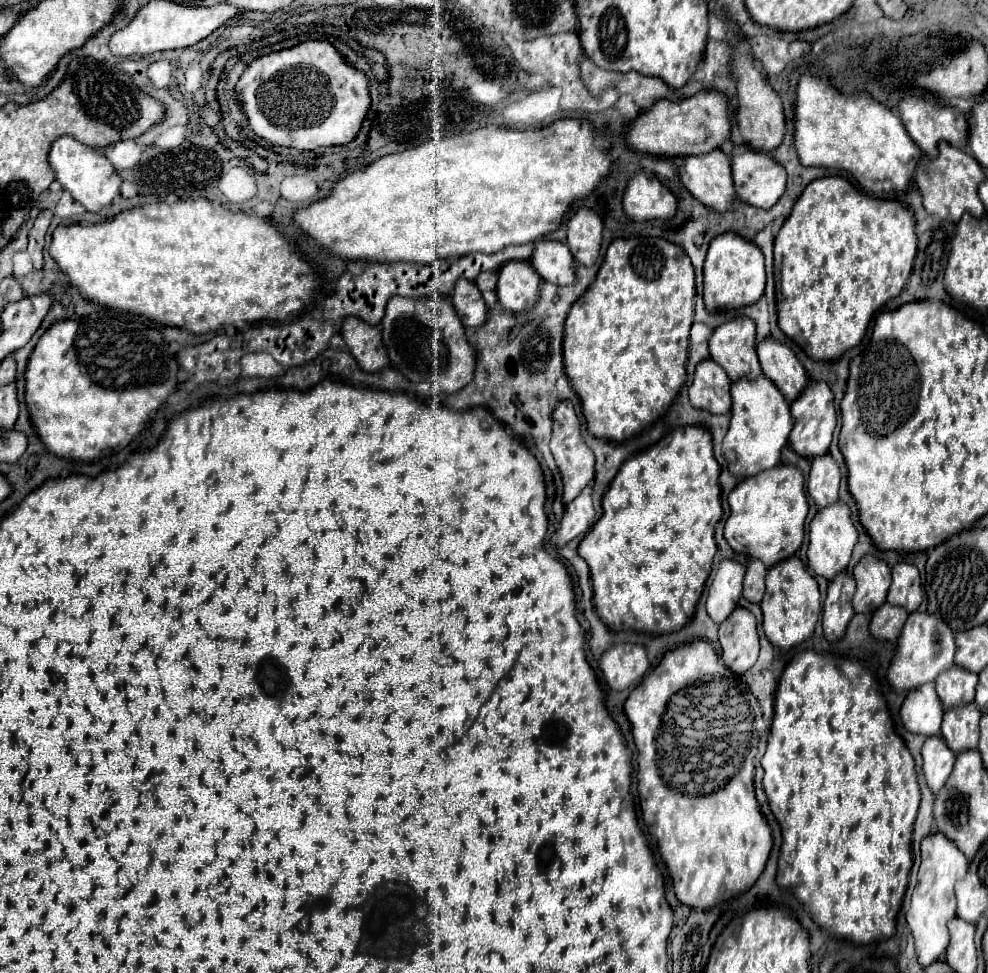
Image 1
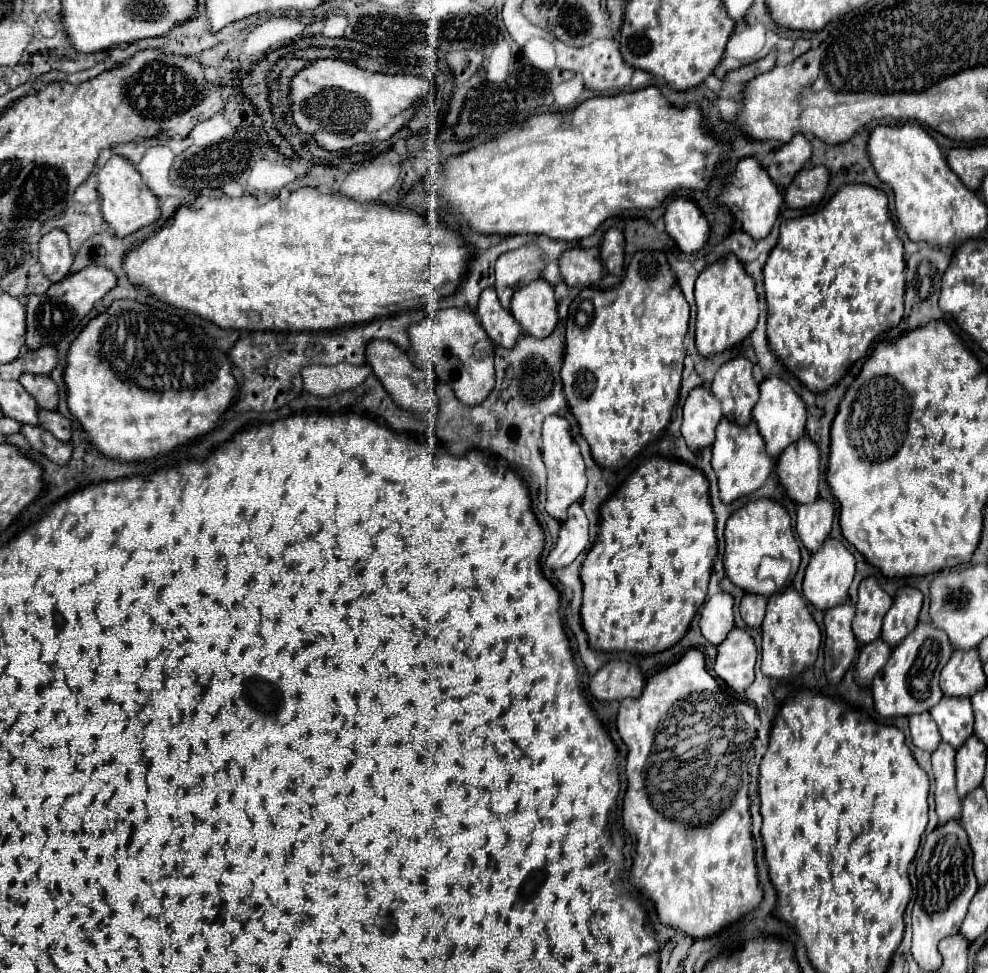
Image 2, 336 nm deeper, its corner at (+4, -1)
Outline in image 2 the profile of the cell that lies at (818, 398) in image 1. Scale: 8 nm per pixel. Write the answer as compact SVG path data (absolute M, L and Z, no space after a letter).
M802 436L778 456L778 478L792 500L804 504L818 498L820 456L820 446L808 436Z

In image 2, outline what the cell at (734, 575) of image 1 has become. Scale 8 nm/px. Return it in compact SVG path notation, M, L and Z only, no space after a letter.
M718 592L704 602L700 610L700 630L710 644L718 646L726 638L726 634L734 628L732 606L734 598L726 592Z

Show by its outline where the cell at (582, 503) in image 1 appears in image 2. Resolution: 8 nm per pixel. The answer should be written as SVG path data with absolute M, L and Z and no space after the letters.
M580 502L568 508L568 520L562 522L554 550L546 558L546 566L552 570L568 566L588 544L588 518Z

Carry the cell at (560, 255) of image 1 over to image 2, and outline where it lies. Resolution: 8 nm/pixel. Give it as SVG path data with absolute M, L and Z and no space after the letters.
M572 248L560 258L560 274L566 286L594 286L602 278L598 248Z

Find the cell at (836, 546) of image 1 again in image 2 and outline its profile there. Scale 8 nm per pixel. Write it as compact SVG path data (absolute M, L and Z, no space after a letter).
M826 538L824 546L812 554L810 564L806 566L806 576L804 576L804 596L820 610L834 608L848 598L848 588L854 578L854 556L848 552L848 548L836 540L836 538Z

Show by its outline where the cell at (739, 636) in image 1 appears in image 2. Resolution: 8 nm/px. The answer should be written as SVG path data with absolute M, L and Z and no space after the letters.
M732 628L726 640L718 646L714 672L722 678L736 694L744 692L754 680L756 644L754 638L740 628Z

